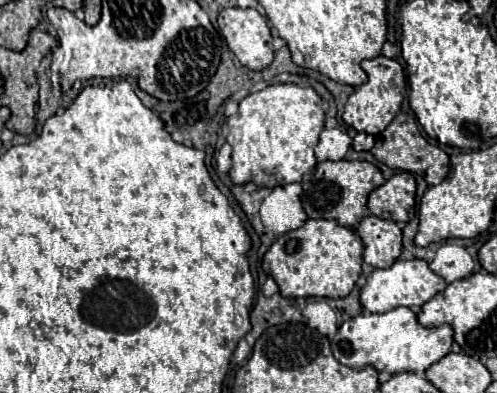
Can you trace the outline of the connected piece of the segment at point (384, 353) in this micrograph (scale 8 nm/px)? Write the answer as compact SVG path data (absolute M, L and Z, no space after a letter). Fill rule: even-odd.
M394 308L390 312L382 314L358 314L350 320L346 320L338 334L332 338L332 352L334 358L354 370L360 370L364 366L374 366L378 372L398 374L398 372L418 372L418 376L424 376L424 372L444 358L450 352L454 330L450 326L440 328L426 328L418 322L416 314L410 308Z

